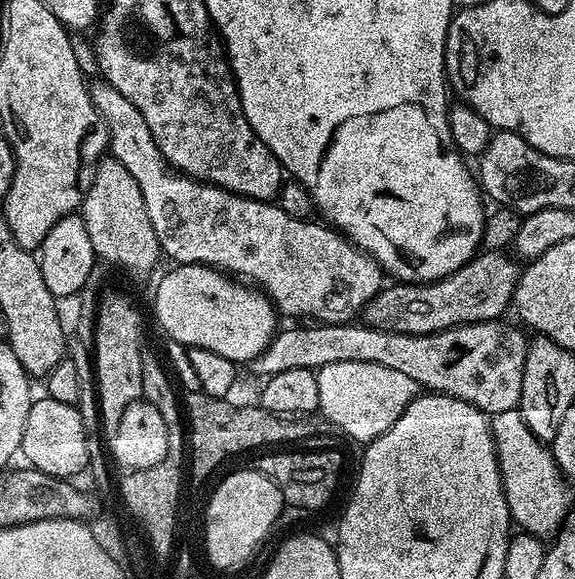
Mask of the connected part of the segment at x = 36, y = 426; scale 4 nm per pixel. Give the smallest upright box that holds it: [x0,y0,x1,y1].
[22,397,88,480]

